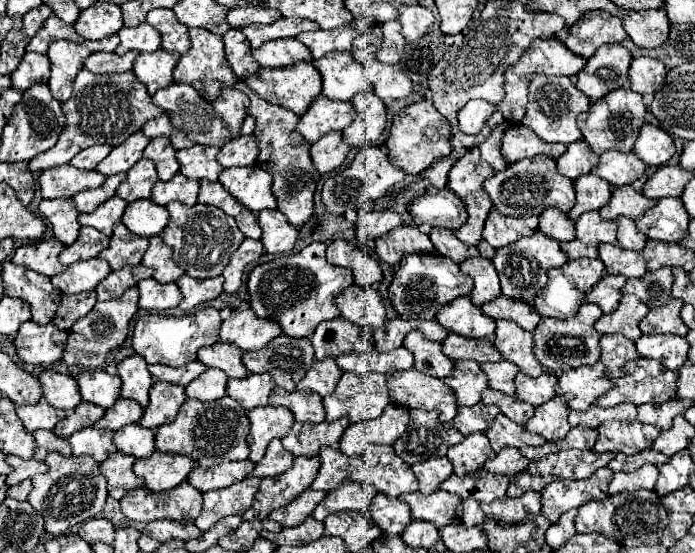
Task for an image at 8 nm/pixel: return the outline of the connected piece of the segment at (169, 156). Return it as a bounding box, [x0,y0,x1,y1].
[143,138,179,180]

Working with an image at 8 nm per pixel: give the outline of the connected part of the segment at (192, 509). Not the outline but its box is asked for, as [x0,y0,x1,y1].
[121,482,203,524]

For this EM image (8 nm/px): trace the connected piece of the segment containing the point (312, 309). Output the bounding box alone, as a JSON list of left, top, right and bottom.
[247,242,353,338]

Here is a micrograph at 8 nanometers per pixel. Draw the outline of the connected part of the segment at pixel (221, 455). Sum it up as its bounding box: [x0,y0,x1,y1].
[155,396,249,468]

